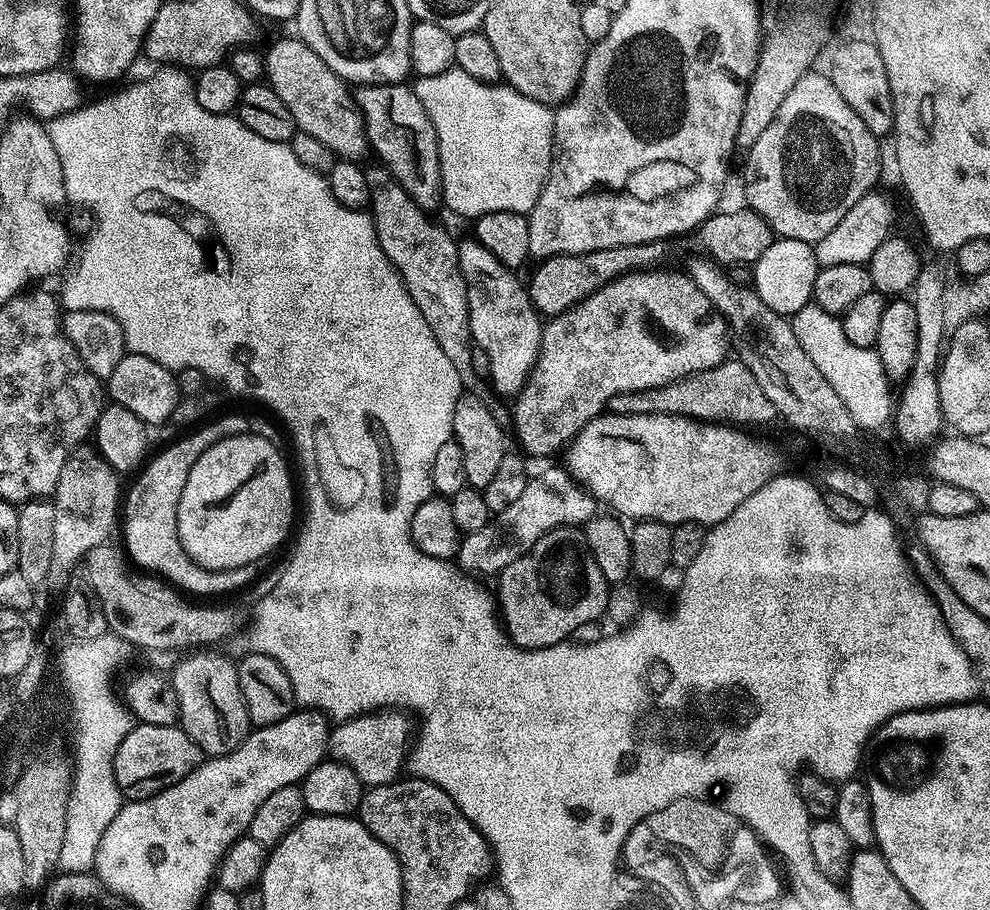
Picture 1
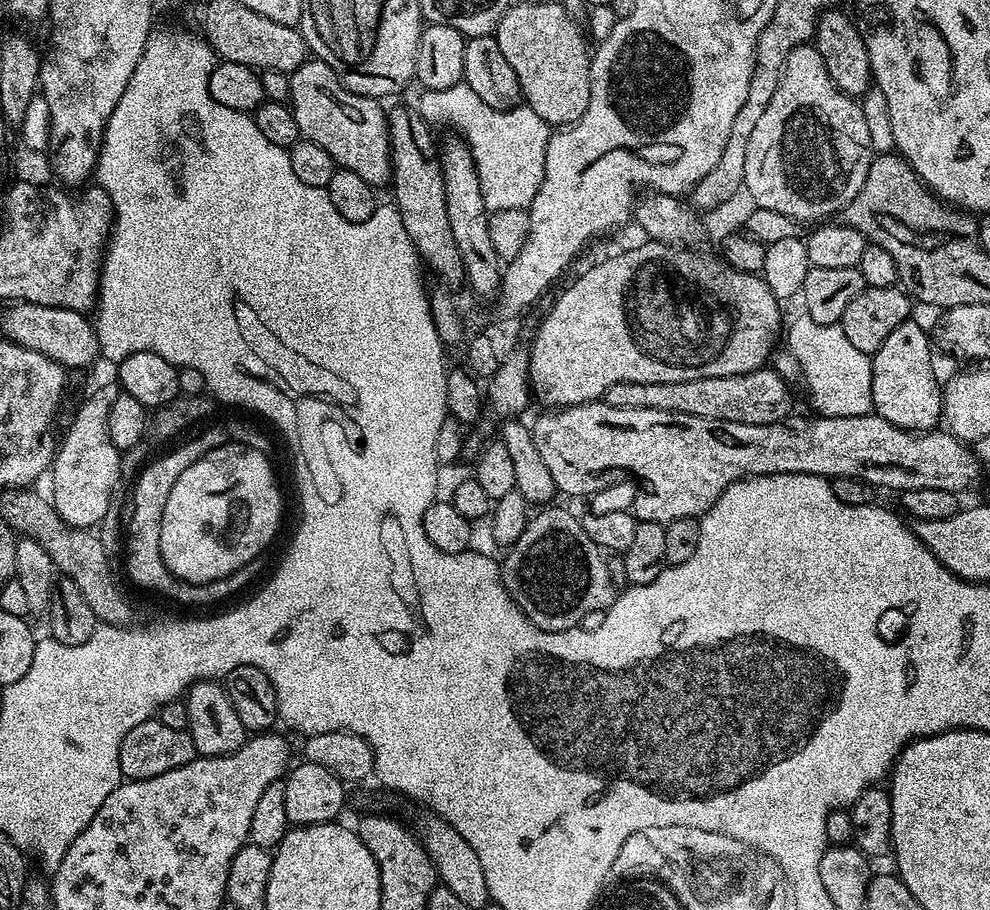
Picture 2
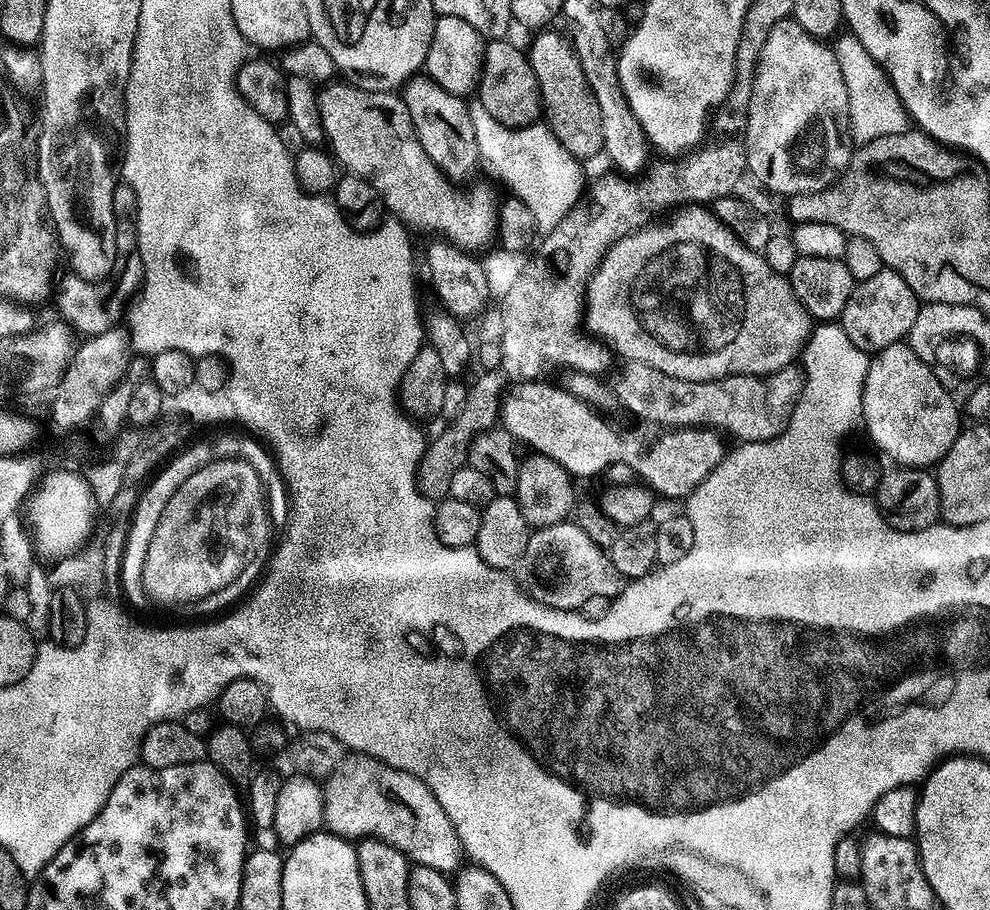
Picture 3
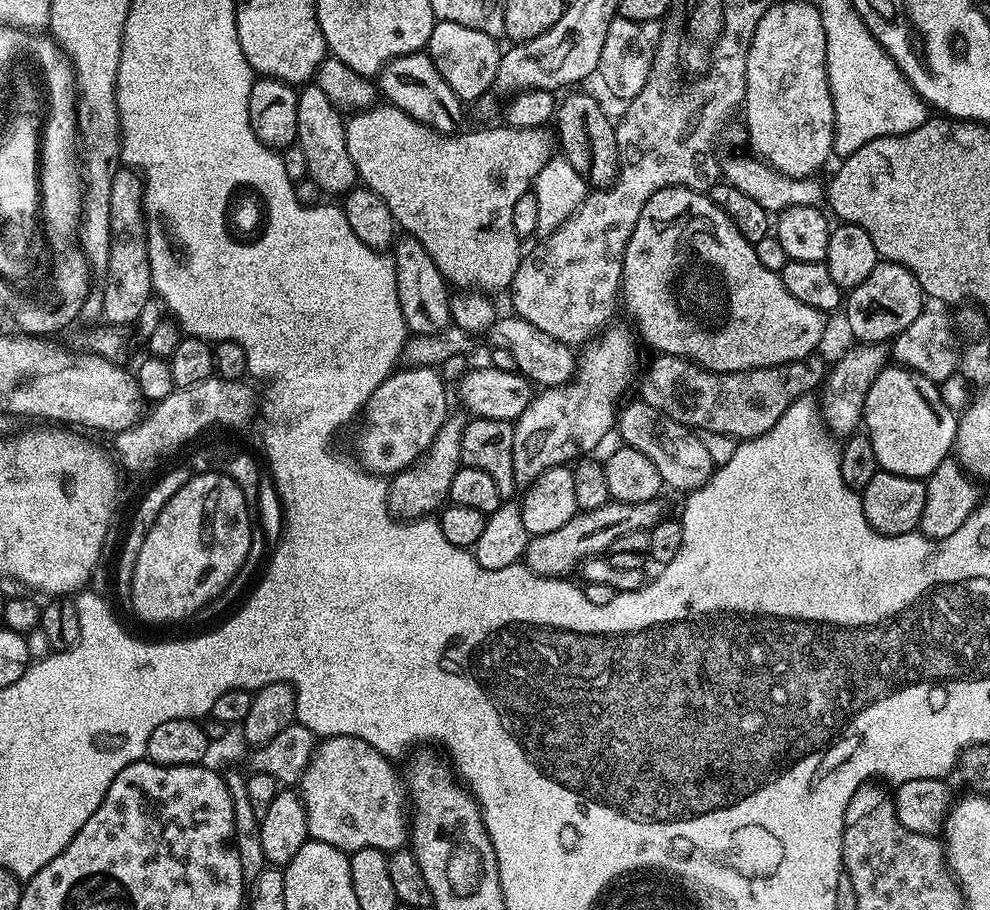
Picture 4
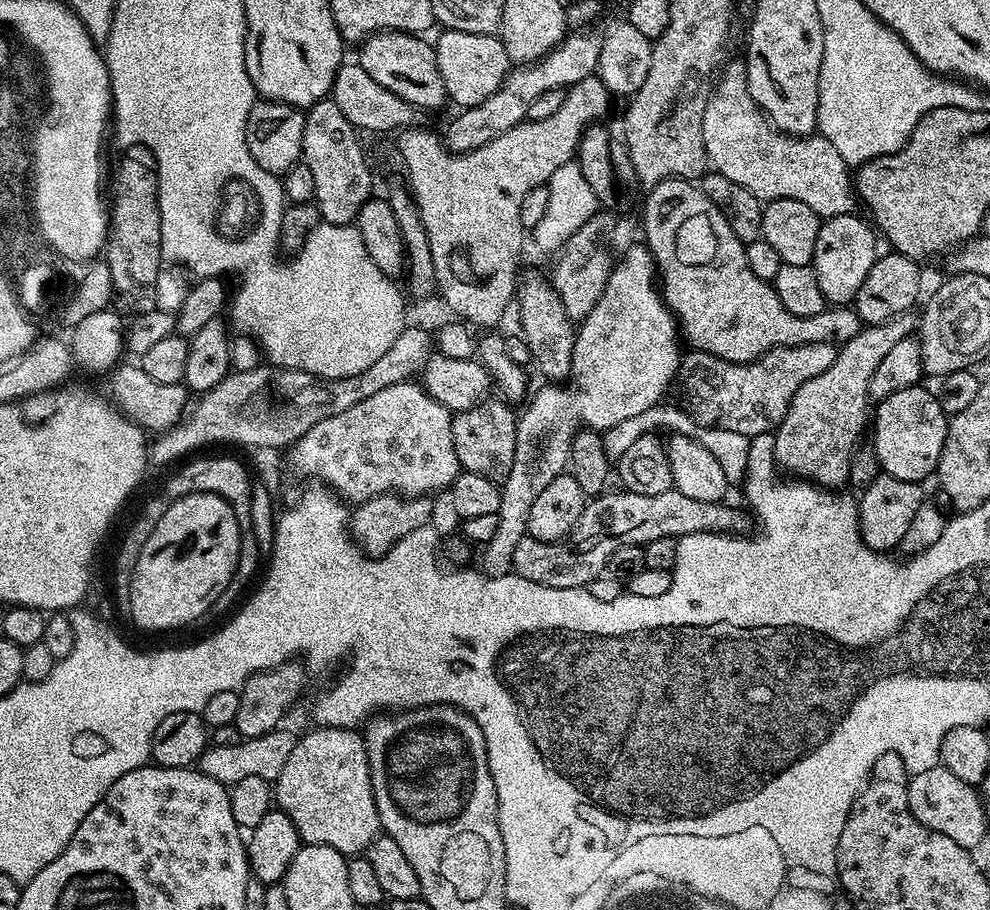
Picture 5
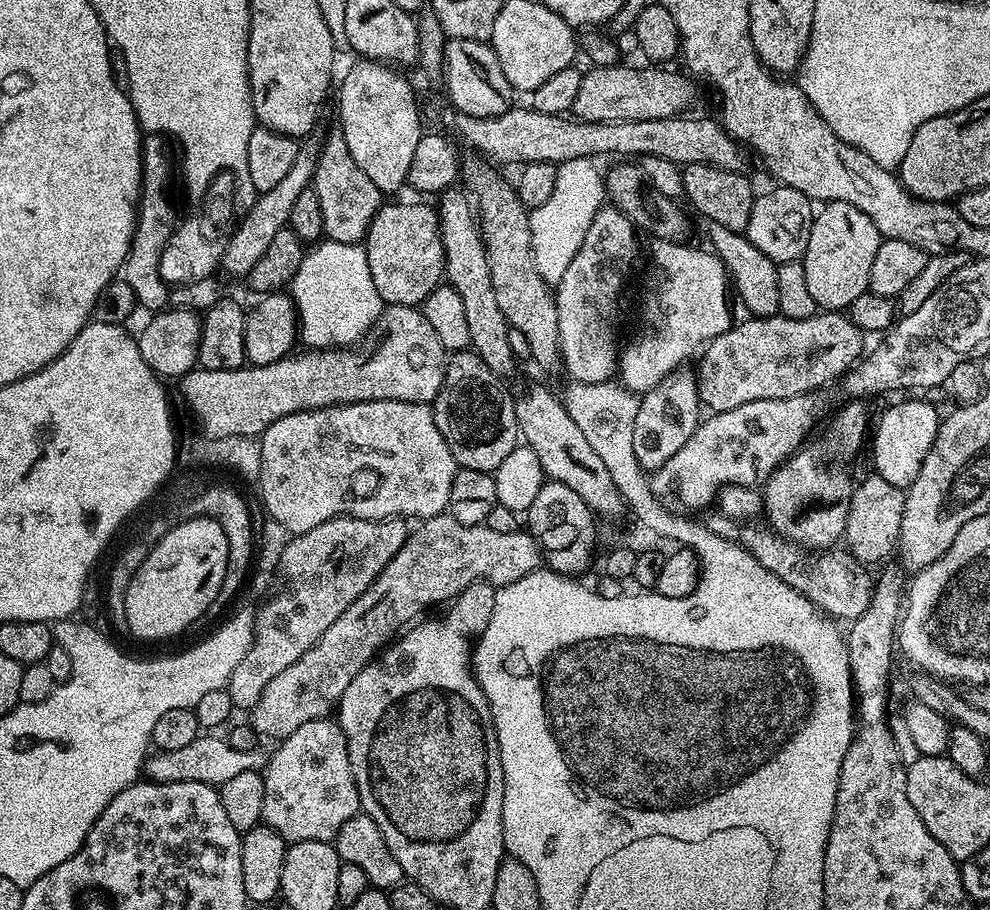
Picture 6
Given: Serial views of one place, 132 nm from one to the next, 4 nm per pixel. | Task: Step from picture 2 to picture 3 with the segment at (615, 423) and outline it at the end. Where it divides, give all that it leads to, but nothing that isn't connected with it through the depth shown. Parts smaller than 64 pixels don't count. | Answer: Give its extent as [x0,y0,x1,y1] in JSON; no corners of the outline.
[500,382,726,498]

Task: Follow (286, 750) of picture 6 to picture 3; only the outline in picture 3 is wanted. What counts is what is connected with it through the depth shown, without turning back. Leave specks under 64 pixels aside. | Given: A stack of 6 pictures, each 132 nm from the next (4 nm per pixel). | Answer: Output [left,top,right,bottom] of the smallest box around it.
[322,754,462,874]

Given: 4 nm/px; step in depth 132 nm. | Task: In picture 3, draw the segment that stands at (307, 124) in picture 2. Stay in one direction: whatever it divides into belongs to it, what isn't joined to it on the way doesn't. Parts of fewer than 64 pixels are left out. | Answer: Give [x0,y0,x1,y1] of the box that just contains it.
[316,82,496,250]

